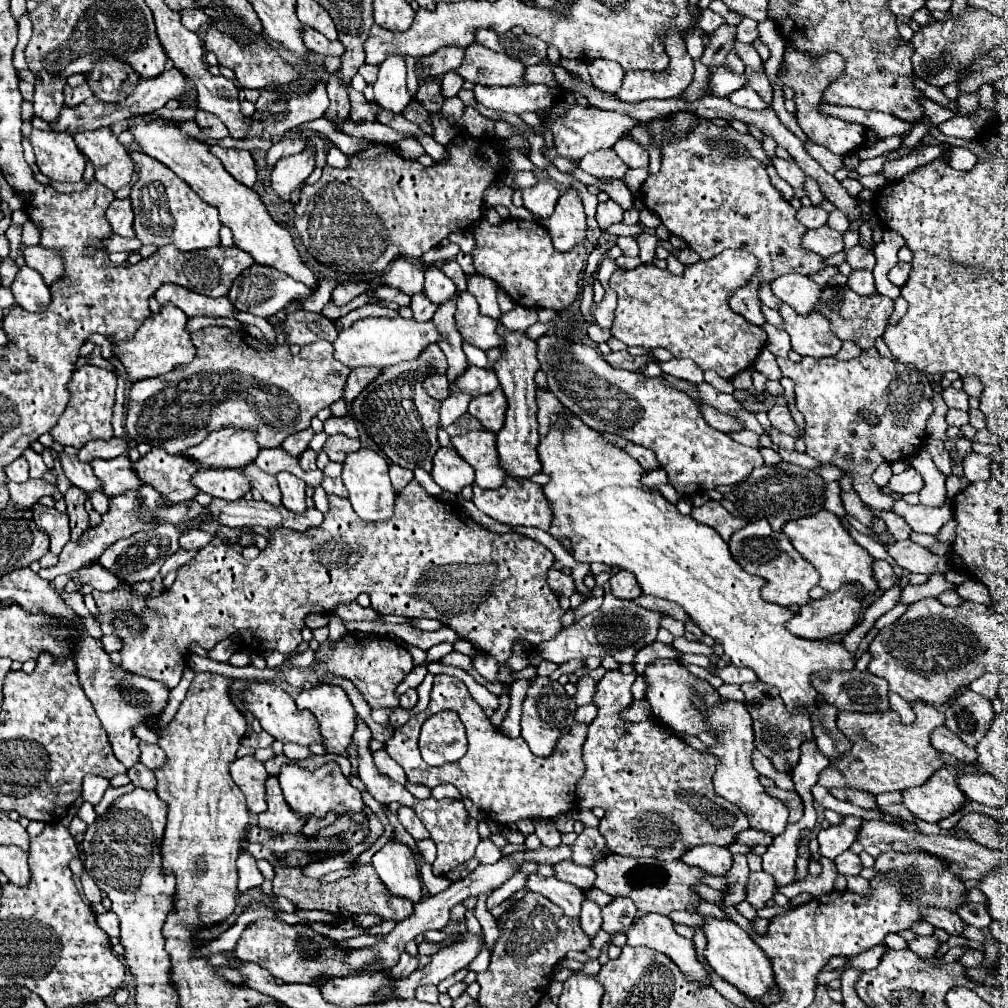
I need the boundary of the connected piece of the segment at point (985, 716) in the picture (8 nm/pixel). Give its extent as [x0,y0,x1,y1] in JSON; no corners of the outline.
[945,691,991,747]

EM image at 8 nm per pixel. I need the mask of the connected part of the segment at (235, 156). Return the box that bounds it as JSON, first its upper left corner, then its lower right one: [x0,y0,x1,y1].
[209,145,255,187]

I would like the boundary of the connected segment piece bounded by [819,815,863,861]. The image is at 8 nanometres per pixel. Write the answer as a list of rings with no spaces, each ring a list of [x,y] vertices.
[[[849,815],[845,817],[843,825],[821,829],[819,831],[819,853],[833,861],[837,855],[841,855],[843,851],[851,847],[851,843],[855,841],[855,831],[861,827],[861,823],[863,819]]]

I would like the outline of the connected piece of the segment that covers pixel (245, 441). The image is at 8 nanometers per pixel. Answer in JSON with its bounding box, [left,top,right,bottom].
[181,429,259,469]

